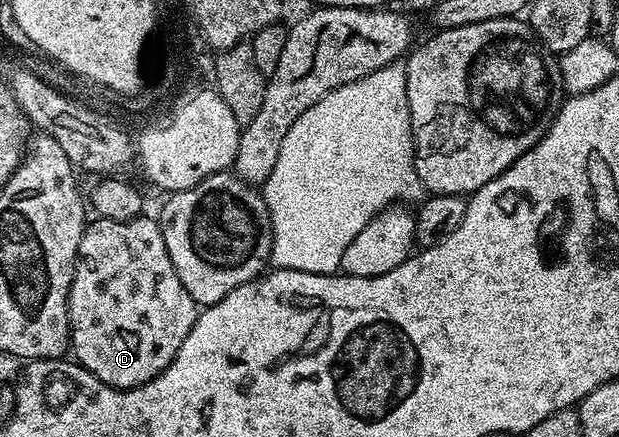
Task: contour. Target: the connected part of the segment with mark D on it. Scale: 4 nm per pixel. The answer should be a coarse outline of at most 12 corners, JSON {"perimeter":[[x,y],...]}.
{"perimeter":[[95,217],[70,350],[118,390],[172,364],[198,303],[162,227]]}

